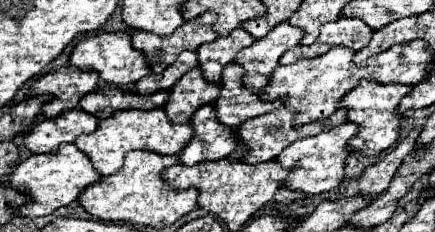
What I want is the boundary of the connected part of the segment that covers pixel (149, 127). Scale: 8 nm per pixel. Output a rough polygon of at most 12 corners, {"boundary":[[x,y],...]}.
{"boundary":[[164,109],[116,111],[76,139],[100,175],[120,171],[128,151],[176,155],[192,125]]}

